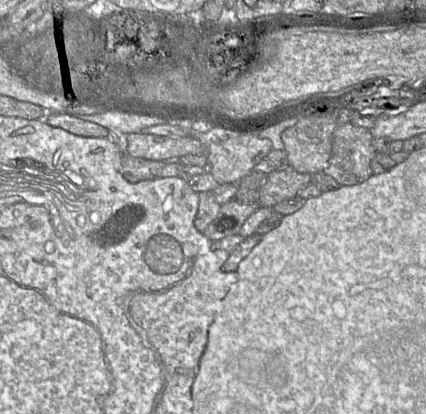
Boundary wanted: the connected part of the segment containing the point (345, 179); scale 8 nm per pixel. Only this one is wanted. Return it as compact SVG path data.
M351 123L338 124L333 133L331 156L324 173L333 177L341 186L359 184L373 174L370 163L375 153L369 129Z

